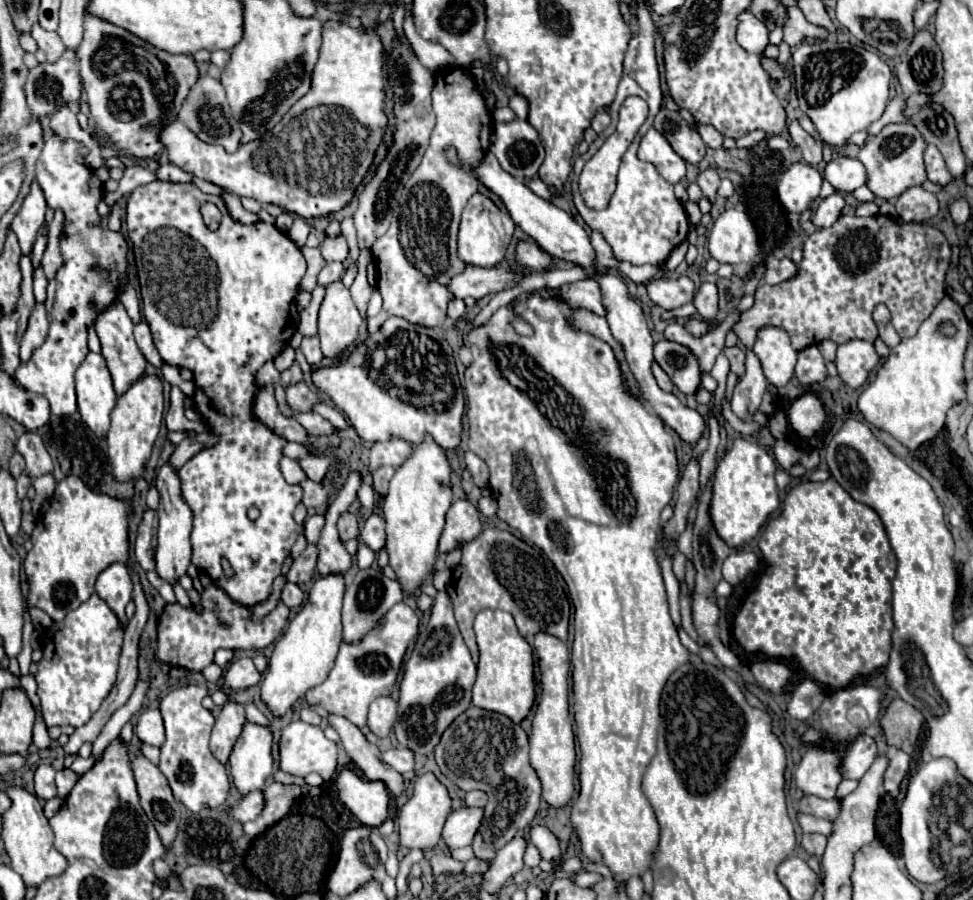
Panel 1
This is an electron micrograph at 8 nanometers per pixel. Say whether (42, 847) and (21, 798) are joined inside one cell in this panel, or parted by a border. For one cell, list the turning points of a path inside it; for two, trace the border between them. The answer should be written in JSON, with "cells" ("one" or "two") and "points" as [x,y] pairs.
{"cells":"one","points":[[35,827]]}

